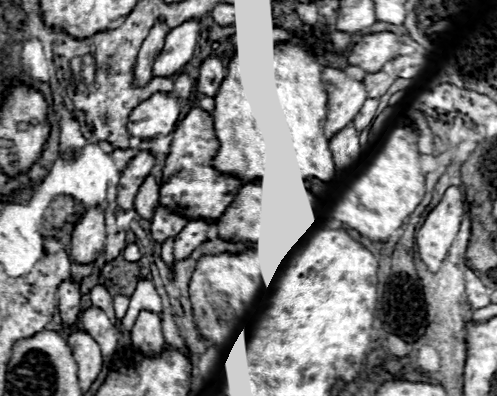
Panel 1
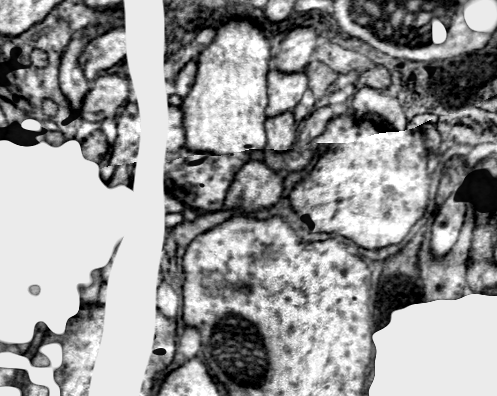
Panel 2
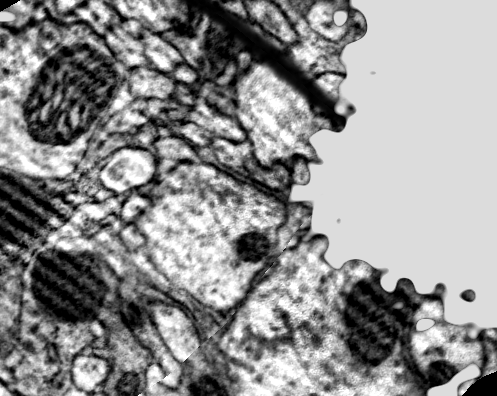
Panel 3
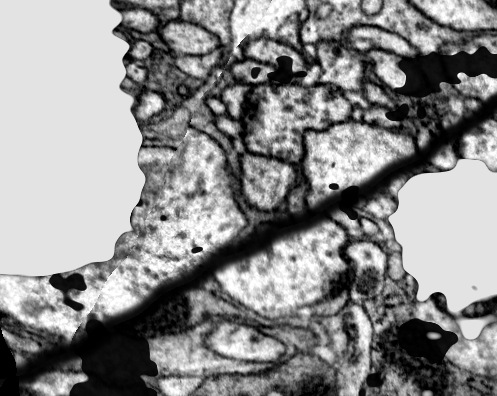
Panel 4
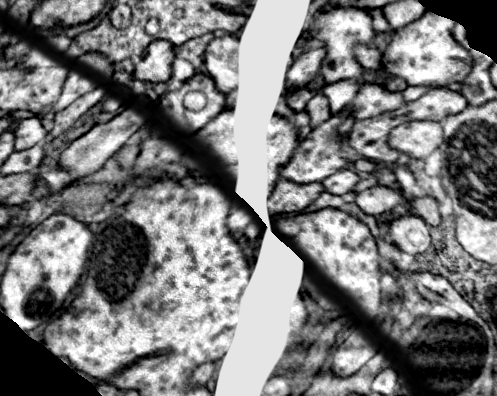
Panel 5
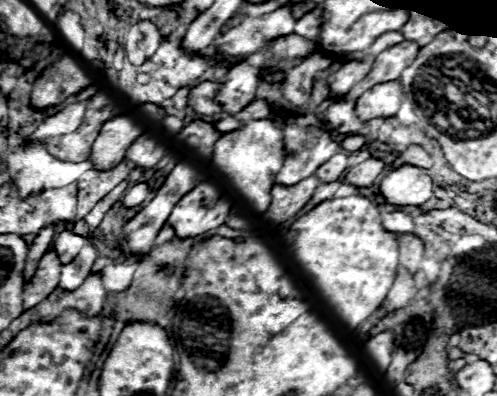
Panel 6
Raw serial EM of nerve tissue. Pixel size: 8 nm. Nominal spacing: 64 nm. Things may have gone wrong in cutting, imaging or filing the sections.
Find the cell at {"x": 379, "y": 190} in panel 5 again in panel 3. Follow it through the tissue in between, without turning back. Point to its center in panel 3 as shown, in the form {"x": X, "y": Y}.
{"x": 176, "y": 149}

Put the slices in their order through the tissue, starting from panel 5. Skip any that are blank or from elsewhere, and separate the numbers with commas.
5, 6, 3, 1, 4, 2

